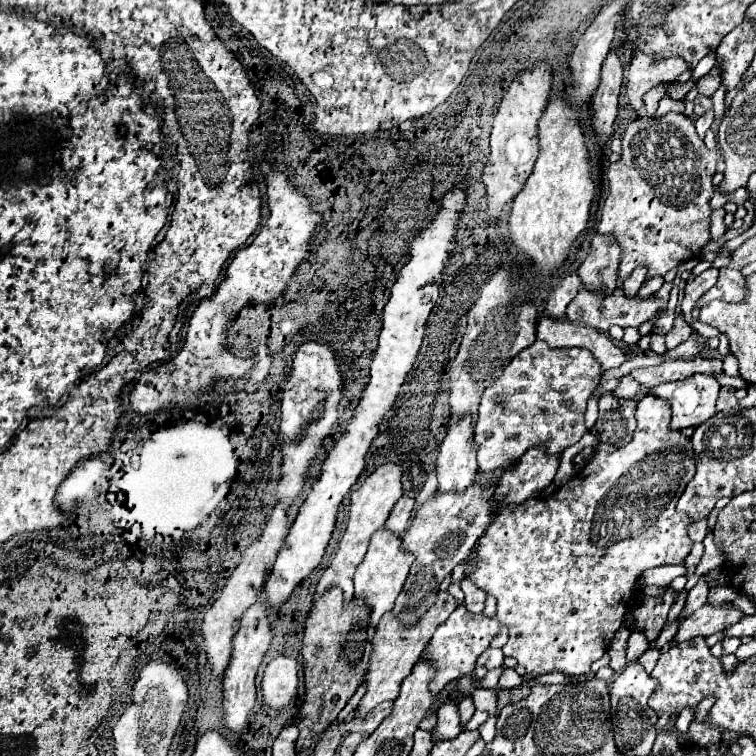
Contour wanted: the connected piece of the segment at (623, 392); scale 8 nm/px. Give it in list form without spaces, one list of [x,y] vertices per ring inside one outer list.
[[[623,376],[619,380],[619,386],[613,390],[613,396],[627,400],[627,398],[635,398],[637,392],[639,392],[639,384],[635,380],[631,380],[629,376]]]

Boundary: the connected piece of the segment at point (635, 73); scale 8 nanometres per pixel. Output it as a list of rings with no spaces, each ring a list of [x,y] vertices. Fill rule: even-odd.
[[[637,52],[627,70],[627,98],[631,106],[641,108],[645,92],[661,82],[673,82],[675,76],[683,74],[687,68],[687,62],[679,56],[657,60],[649,54]]]

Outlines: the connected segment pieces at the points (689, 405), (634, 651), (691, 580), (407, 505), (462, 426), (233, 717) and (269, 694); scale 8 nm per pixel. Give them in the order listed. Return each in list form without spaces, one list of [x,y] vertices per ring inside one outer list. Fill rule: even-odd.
[[[693,374],[679,382],[667,382],[651,392],[673,406],[671,428],[681,430],[699,426],[715,414],[715,402],[719,394],[719,382],[707,374]]]
[[[633,632],[629,636],[629,642],[627,642],[627,660],[635,662],[647,648],[649,648],[649,642],[647,642],[645,634],[643,632]]]
[[[712,532],[706,534],[703,544],[705,549],[701,561],[696,567],[694,574],[688,578],[684,587],[687,593],[695,586],[702,574],[707,573],[709,570],[721,568],[724,564],[723,553],[715,546]]]
[[[401,496],[401,498],[397,500],[397,504],[393,506],[393,510],[391,510],[391,514],[389,514],[385,526],[387,526],[391,532],[395,532],[395,534],[403,534],[405,528],[407,528],[407,522],[409,522],[409,518],[411,518],[413,506],[415,506],[415,500],[413,500],[413,498]]]
[[[471,414],[451,420],[437,456],[437,478],[441,492],[465,490],[477,472],[477,446],[473,442]]]
[[[255,602],[243,614],[241,630],[233,638],[233,654],[231,654],[231,662],[229,662],[229,666],[225,670],[225,678],[223,678],[223,694],[225,694],[223,710],[225,710],[225,728],[229,728],[235,734],[239,734],[247,726],[249,712],[255,706],[255,676],[257,676],[263,656],[269,650],[271,640],[273,640],[271,618],[273,618],[273,612],[269,612],[263,602]]]
[[[277,656],[271,660],[263,674],[263,700],[271,708],[285,708],[297,696],[297,660]]]

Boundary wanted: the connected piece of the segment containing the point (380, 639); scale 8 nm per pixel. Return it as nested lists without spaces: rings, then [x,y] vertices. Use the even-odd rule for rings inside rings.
[[[439,592],[437,594],[437,600],[435,604],[431,604],[431,608],[417,620],[415,626],[403,626],[395,614],[387,612],[381,622],[377,624],[377,630],[375,630],[375,650],[373,650],[373,656],[371,656],[371,666],[369,666],[369,672],[367,672],[367,678],[365,682],[369,684],[367,686],[367,694],[363,696],[361,704],[357,706],[355,710],[355,716],[365,716],[369,714],[377,704],[381,702],[387,702],[387,700],[395,700],[399,696],[399,690],[401,690],[401,682],[411,674],[415,662],[419,660],[421,652],[425,650],[427,642],[431,640],[431,634],[435,632],[435,628],[439,624],[443,624],[449,614],[455,610],[455,600],[451,598],[449,592]]]

